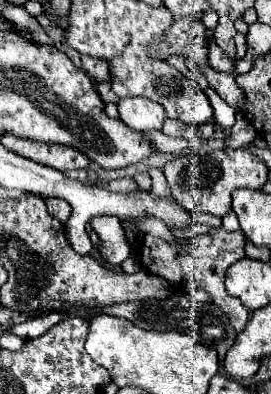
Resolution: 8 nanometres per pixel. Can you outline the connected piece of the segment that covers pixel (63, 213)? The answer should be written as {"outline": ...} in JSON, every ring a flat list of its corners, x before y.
{"outline":[[49,198,49,200,45,200,45,204,47,204,47,212,53,216,53,218,57,218,59,222,67,222,69,220,69,216,71,216,71,206,69,206,69,202,63,202,61,198]]}

